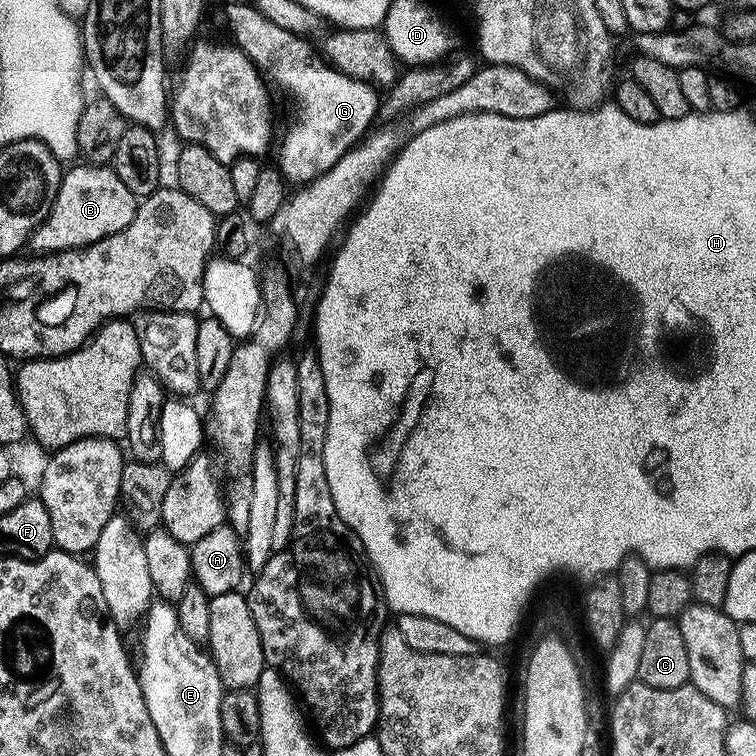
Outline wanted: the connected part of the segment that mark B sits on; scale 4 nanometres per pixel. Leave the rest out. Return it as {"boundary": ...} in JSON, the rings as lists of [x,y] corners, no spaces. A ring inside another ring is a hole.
{"boundary":[[[106,166],[106,168],[69,167],[64,173],[64,181],[56,199],[56,205],[52,207],[52,213],[48,215],[48,221],[31,238],[30,248],[33,248],[31,251],[36,254],[55,254],[74,252],[78,248],[89,248],[91,244],[97,244],[126,230],[126,226],[130,226],[130,222],[134,222],[137,207],[138,199],[122,182],[112,166]]]}

